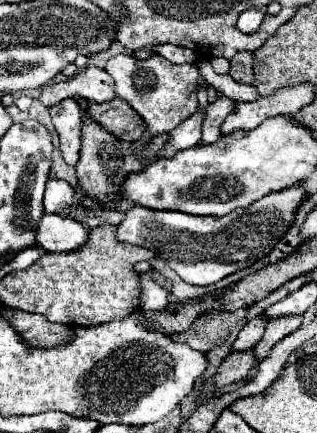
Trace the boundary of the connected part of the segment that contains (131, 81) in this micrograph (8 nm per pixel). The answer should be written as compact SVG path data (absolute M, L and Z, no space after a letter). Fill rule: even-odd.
M117 54L107 60L105 70L115 80L117 96L123 98L137 114L141 114L147 124L145 136L133 144L135 152L141 150L151 136L171 132L197 110L195 88L203 82L203 78L199 76L195 64L171 64L159 54L153 54L147 60L137 60L133 54Z

